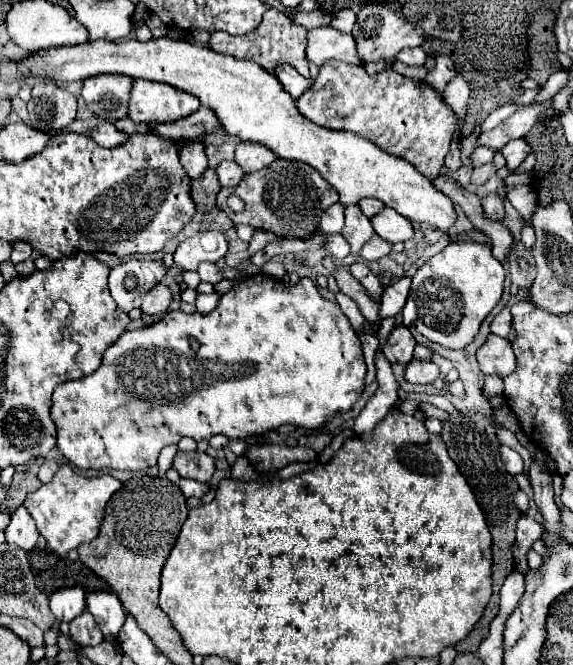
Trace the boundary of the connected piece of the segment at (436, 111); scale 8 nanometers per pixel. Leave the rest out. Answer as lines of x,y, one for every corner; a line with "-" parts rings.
336,59
320,67
318,77
296,101
296,107
316,125
358,133
376,143
382,151
404,157
430,181
440,175
442,161
450,151
456,131
452,107
426,81
398,75
392,69
370,77
362,65
348,65

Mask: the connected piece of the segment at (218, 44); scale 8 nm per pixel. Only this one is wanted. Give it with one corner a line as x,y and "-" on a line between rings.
268,9
260,27
248,35
228,35
228,33
212,33
210,39
210,49
236,57
236,59
246,59
252,63
258,63
260,67
264,67
266,71
274,71
278,63
290,63
300,75
310,77
308,71
308,59
306,59
306,29
300,25
294,25
282,11
278,9

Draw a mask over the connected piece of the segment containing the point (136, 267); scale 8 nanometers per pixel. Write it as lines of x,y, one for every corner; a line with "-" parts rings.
126,261
110,271
110,293
122,311
142,305
142,295
158,285
166,275
162,261

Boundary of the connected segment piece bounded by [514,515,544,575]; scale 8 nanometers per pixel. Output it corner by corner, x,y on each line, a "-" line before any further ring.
522,515
518,519
518,531
516,531
516,543
514,543
514,561
516,561
516,569
520,573
528,573
528,563
526,563
526,555
532,549
532,545
542,539
542,527
536,519
532,519
530,515

